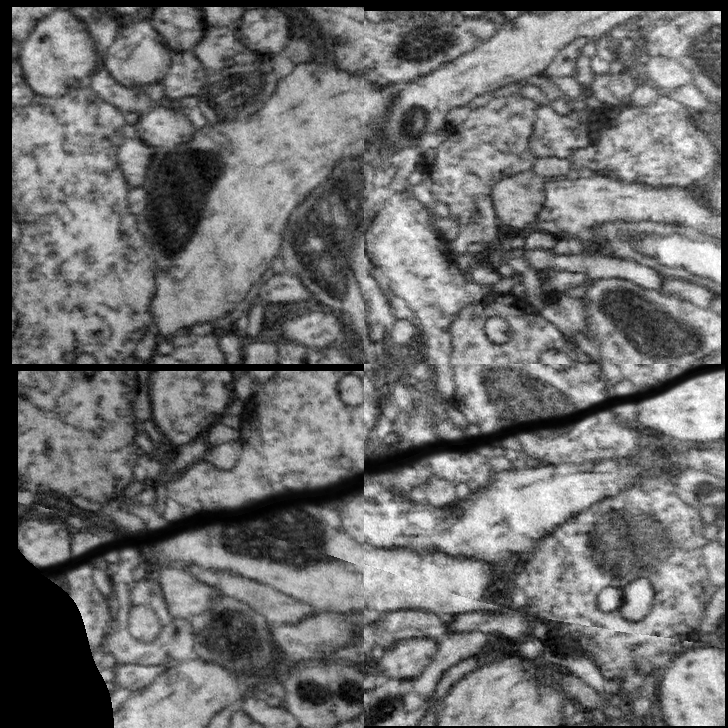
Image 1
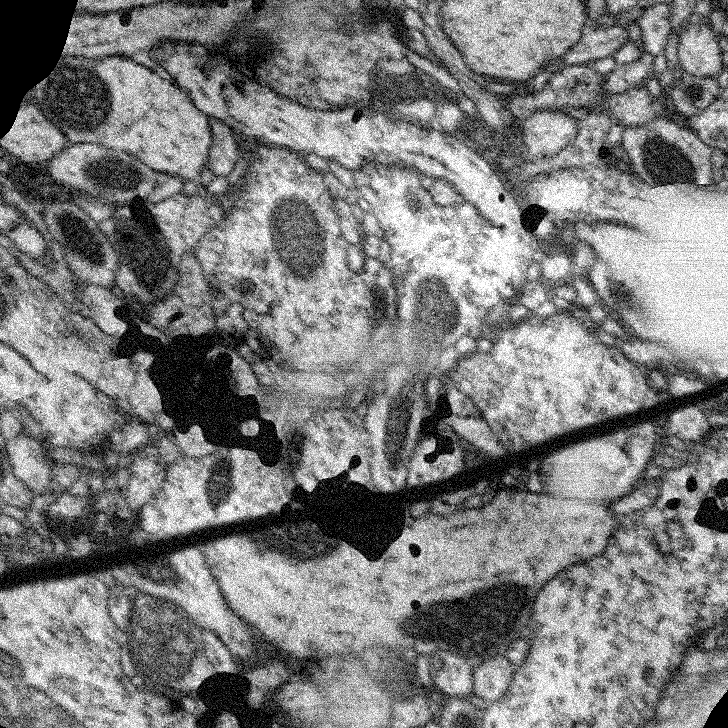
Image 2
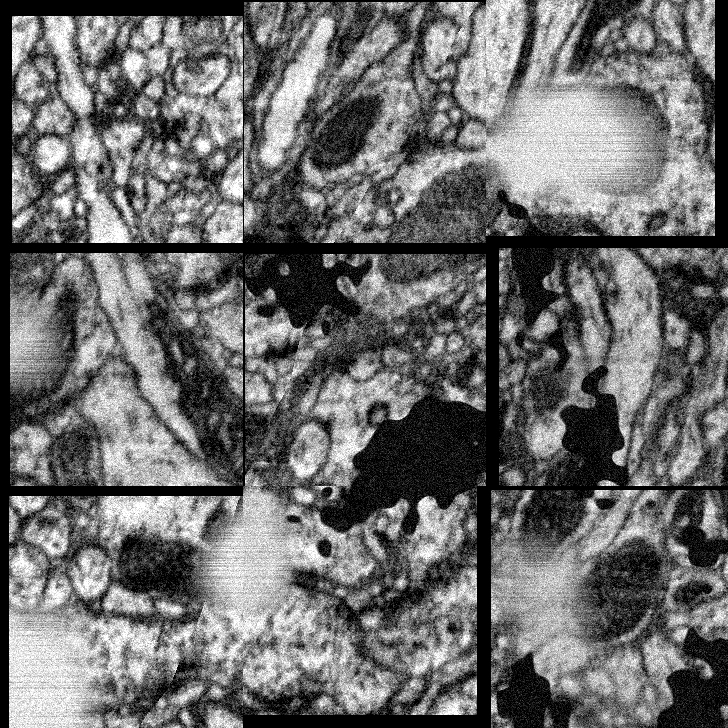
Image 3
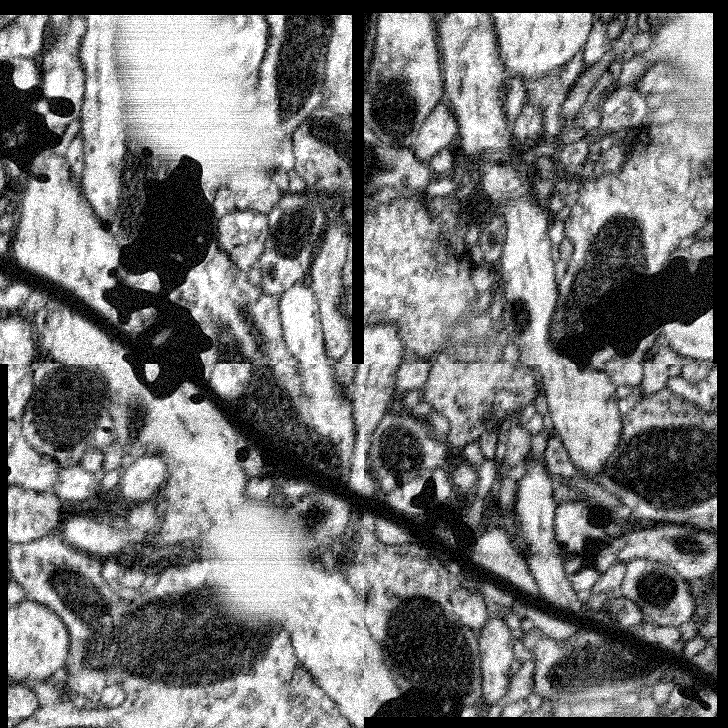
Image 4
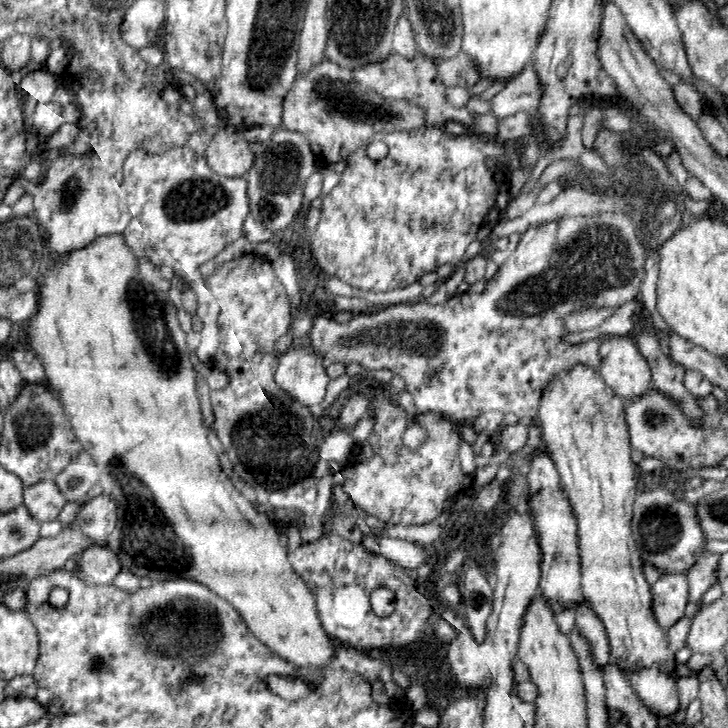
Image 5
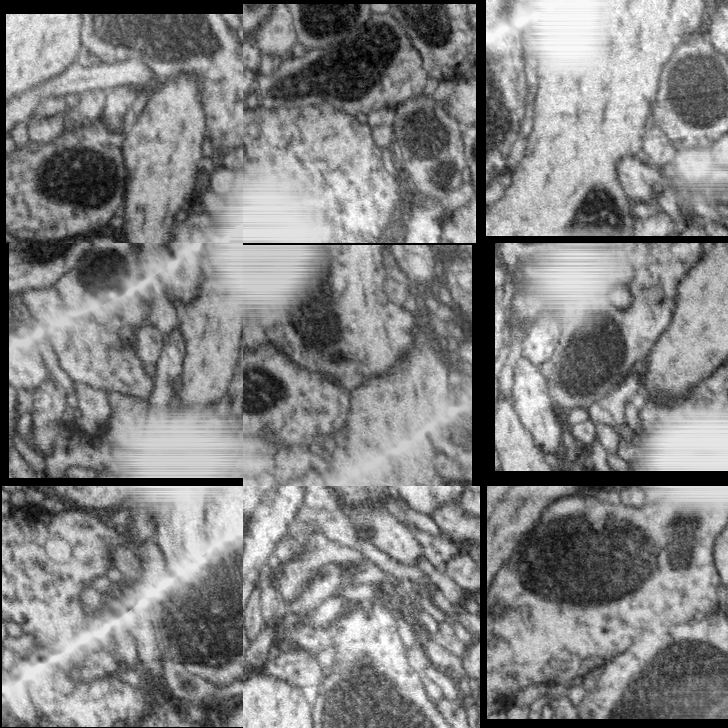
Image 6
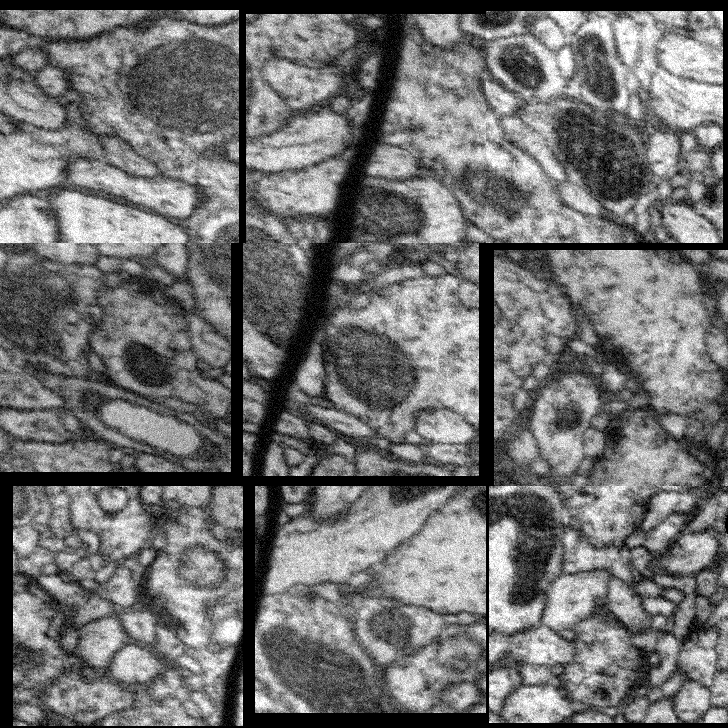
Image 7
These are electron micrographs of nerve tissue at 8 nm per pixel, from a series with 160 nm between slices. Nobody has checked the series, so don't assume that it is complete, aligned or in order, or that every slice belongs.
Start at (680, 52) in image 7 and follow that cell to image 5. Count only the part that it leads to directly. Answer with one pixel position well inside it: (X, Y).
(712, 627)

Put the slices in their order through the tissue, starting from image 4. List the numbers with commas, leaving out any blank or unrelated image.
4, 6, 5, 2, 1, 3, 7

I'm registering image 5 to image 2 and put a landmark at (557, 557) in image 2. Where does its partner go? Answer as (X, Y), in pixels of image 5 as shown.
(240, 586)

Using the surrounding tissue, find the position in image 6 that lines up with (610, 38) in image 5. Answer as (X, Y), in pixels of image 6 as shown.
(328, 506)

